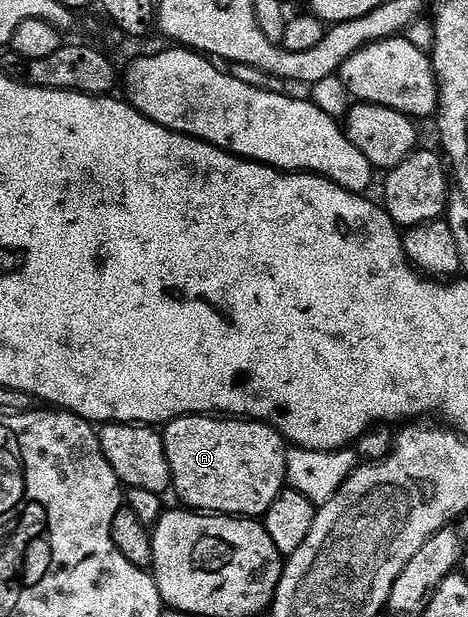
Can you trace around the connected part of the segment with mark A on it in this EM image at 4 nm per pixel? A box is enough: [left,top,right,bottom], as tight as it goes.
[163,414,287,519]

